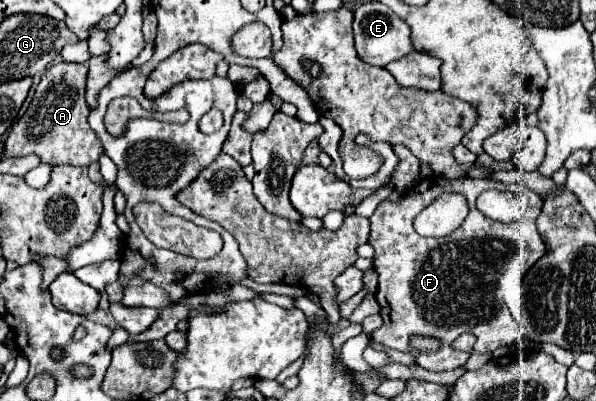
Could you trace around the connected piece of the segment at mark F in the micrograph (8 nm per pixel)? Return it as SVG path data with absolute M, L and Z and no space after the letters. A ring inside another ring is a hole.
M426 177L422 179L418 185L414 185L406 195L402 195L398 201L380 201L380 205L376 207L374 215L370 217L370 237L368 243L374 247L374 269L380 275L380 287L376 291L378 303L380 303L380 315L382 315L382 325L370 333L370 339L376 343L382 343L388 349L398 349L398 351L406 351L406 353L414 353L418 359L418 365L428 369L428 371L446 371L446 369L456 369L462 367L468 361L468 353L462 351L454 351L450 347L450 343L460 337L462 333L472 333L476 335L476 343L474 343L474 351L476 353L490 353L498 347L504 345L512 345L516 343L520 337L524 337L522 325L514 319L514 323L508 323L508 315L512 317L510 309L508 309L508 297L510 293L514 293L514 289L520 289L520 283L524 279L524 275L528 273L528 269L544 255L544 241L536 229L536 217L542 211L544 201L540 199L538 193L520 187L520 185L508 185L508 183L500 183L500 181L492 181L492 179L470 179L470 177L460 177L460 179L446 179L446 177ZM486 189L506 189L506 191L526 191L530 193L530 205L528 205L528 215L526 221L516 221L516 223L500 223L494 221L490 217L484 217L478 209L476 209L476 199L480 193L484 193ZM442 193L462 193L468 199L468 207L470 213L464 219L462 227L454 229L450 235L440 237L440 239L432 239L432 237L422 237L414 231L412 221L414 217L428 207L438 195ZM412 335L424 335L424 337L432 337L438 339L442 345L438 351L434 353L420 353L414 351L410 347L410 337Z

